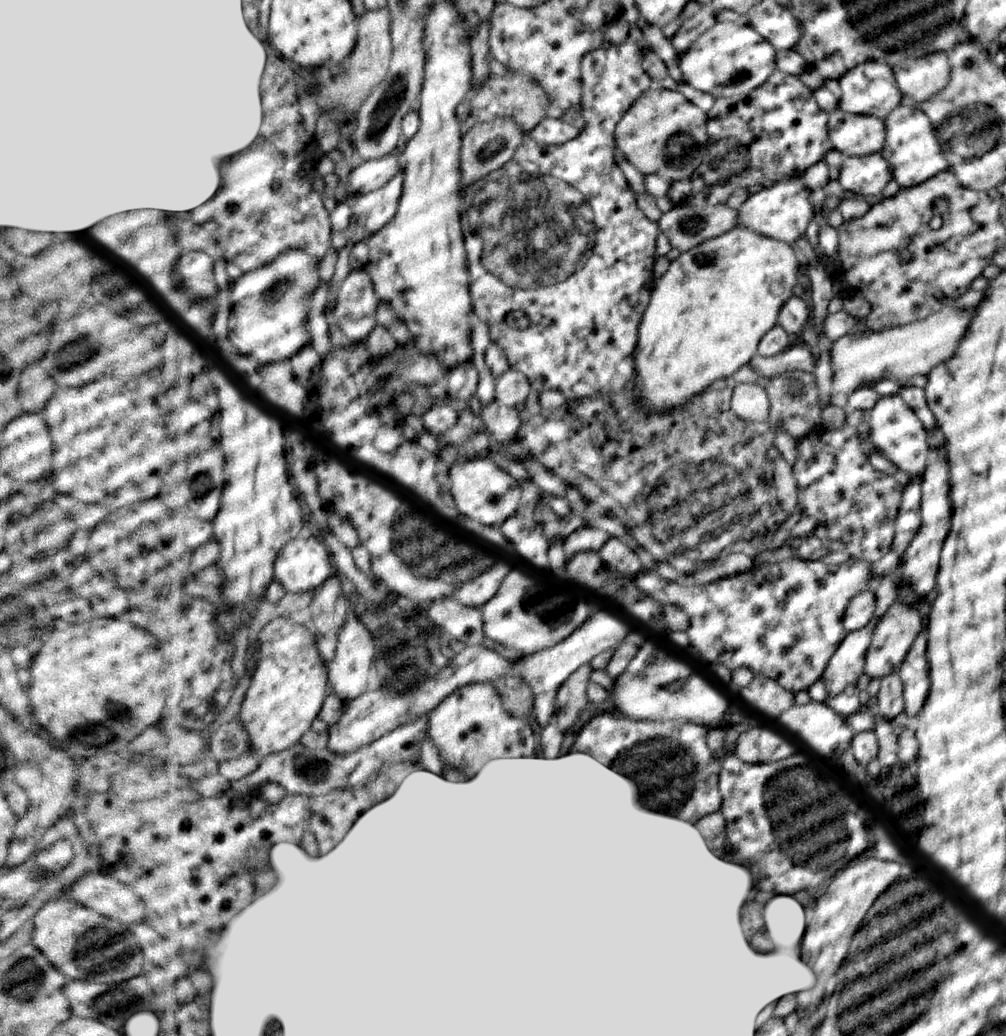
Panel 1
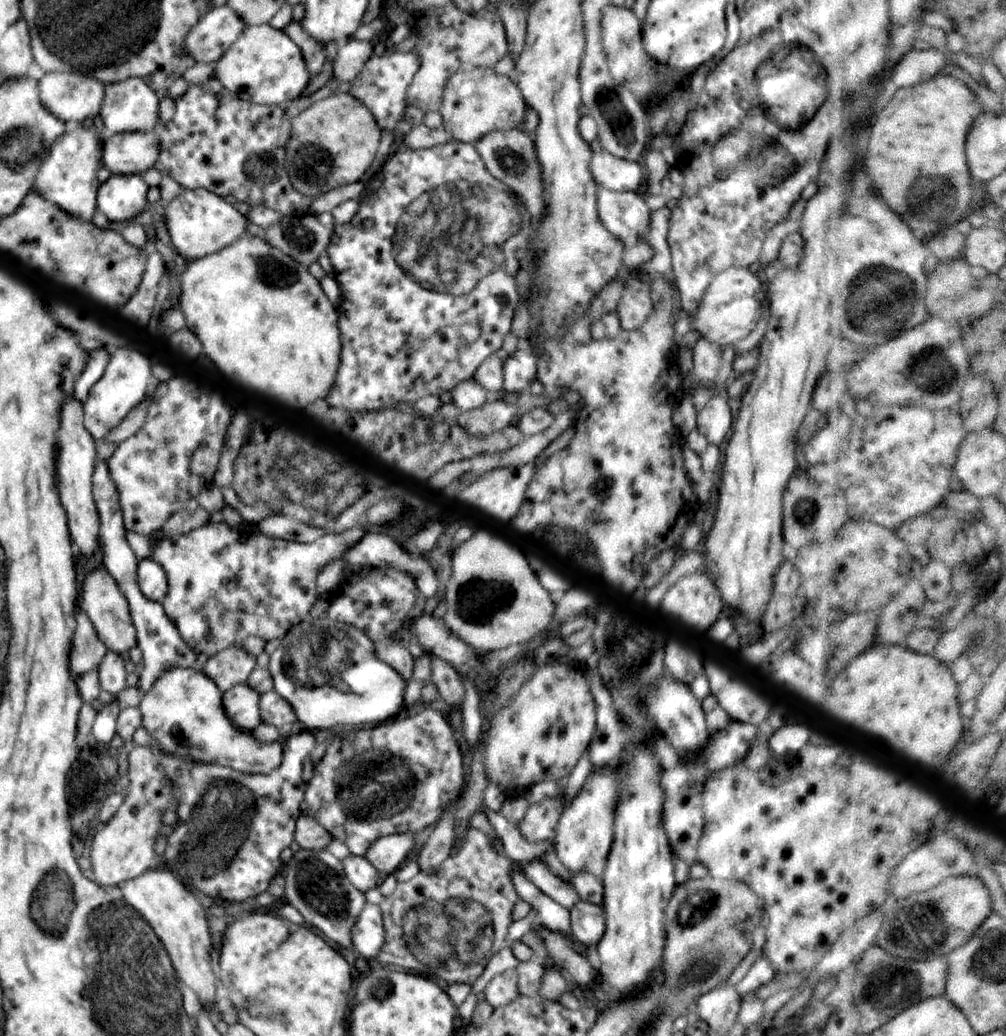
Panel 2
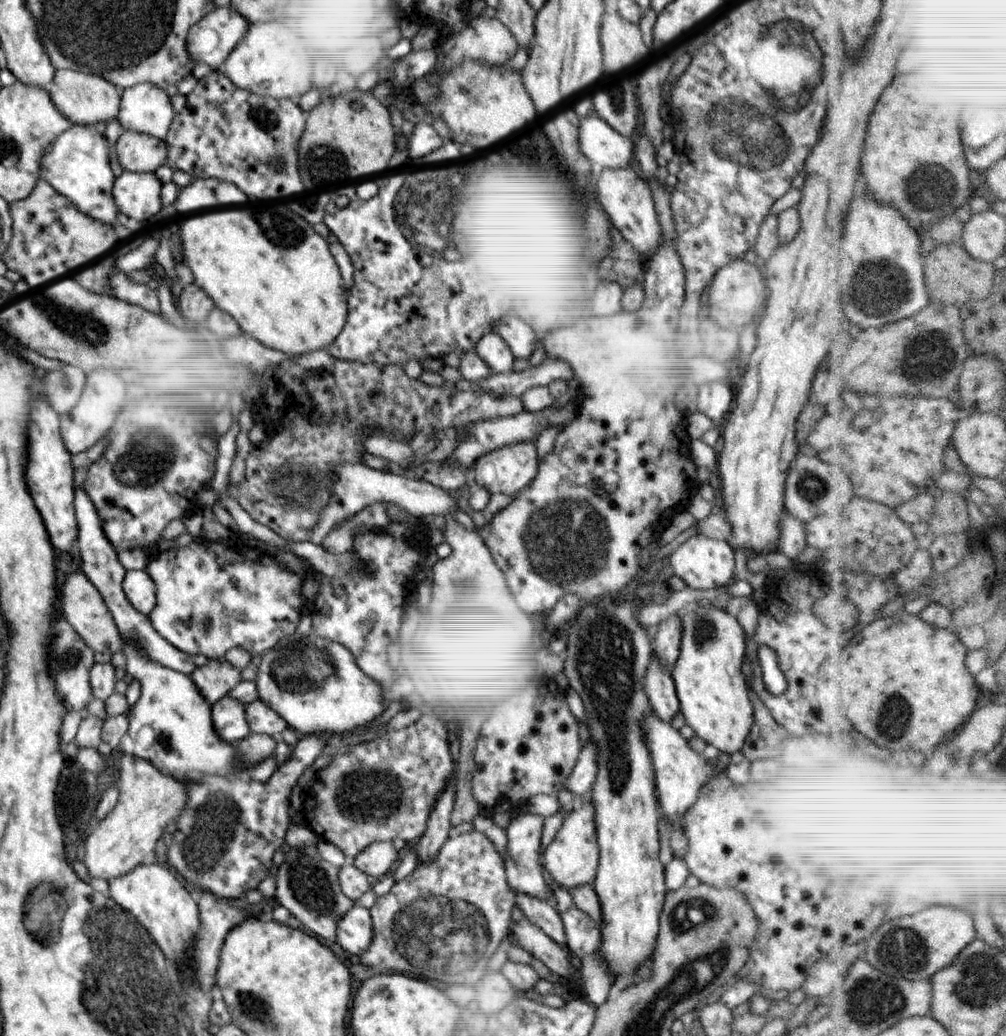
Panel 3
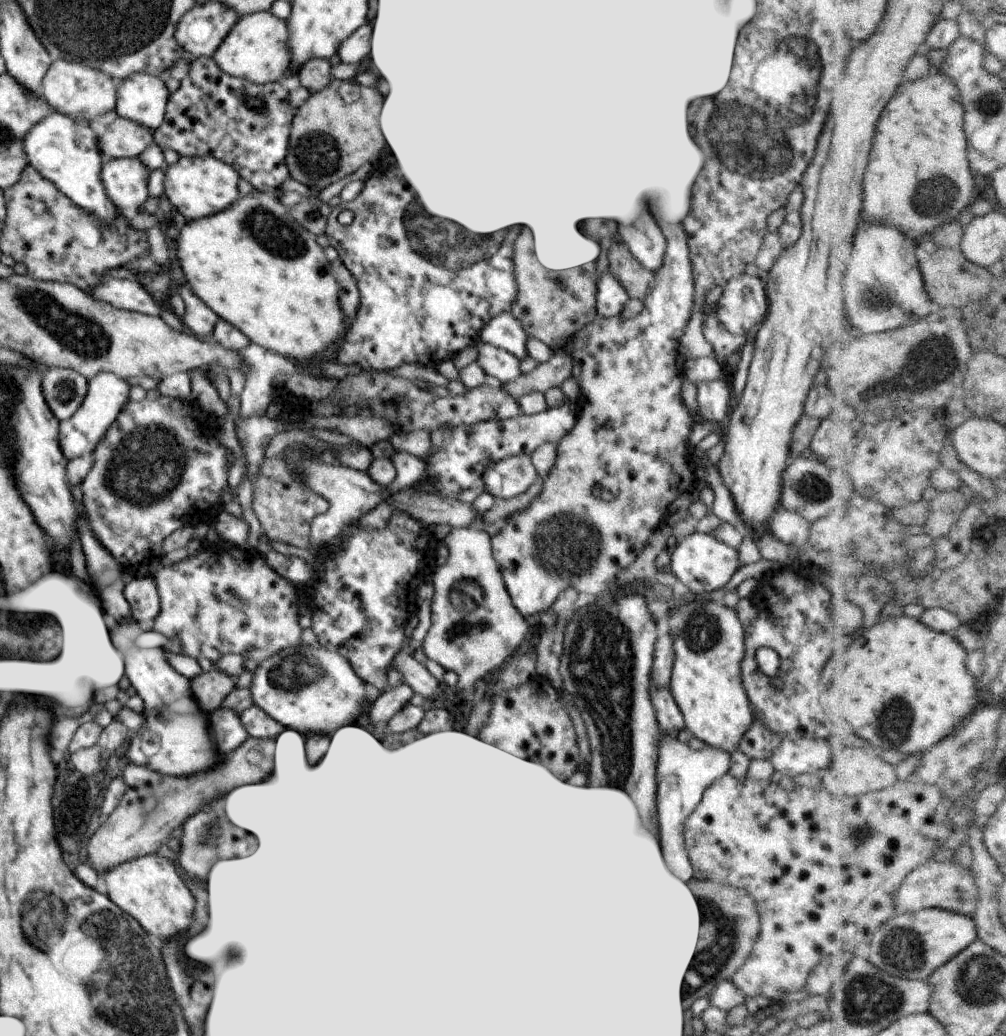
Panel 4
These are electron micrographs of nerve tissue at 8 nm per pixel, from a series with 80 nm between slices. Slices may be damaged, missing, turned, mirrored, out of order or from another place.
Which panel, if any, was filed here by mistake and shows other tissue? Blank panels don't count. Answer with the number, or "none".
none

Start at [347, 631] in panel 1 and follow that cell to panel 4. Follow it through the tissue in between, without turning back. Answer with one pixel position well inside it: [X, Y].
[670, 717]

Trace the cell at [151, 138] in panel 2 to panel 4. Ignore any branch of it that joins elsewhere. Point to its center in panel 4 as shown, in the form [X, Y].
[126, 139]

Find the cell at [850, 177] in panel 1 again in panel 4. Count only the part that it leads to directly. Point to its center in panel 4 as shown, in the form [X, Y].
[126, 180]

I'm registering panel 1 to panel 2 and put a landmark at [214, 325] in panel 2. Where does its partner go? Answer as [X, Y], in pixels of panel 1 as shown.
[769, 299]

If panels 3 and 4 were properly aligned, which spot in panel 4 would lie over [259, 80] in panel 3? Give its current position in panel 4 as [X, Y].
[255, 69]

